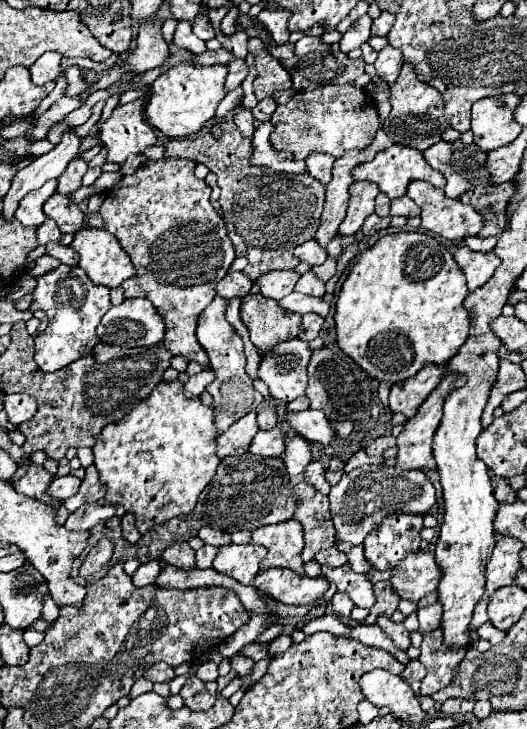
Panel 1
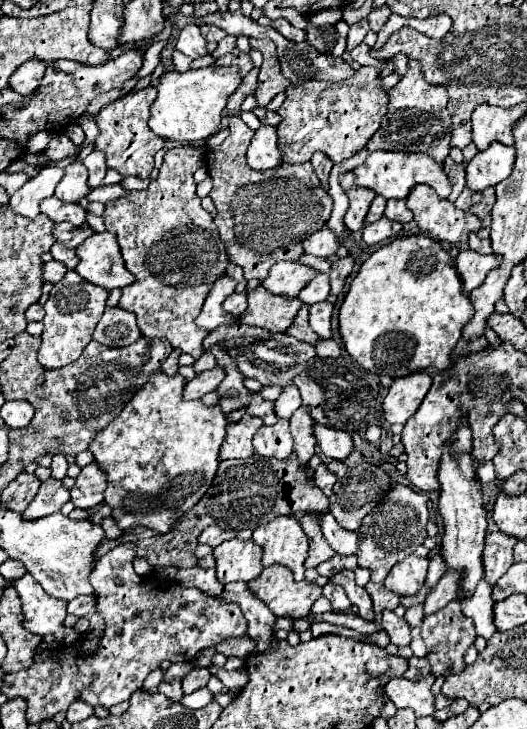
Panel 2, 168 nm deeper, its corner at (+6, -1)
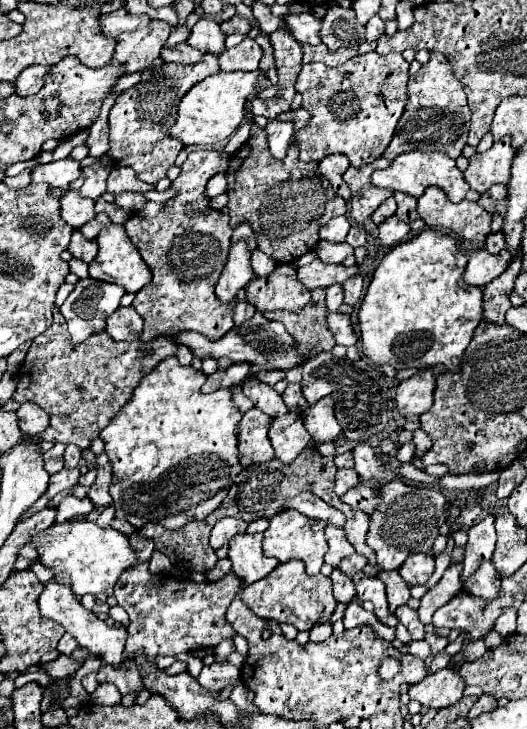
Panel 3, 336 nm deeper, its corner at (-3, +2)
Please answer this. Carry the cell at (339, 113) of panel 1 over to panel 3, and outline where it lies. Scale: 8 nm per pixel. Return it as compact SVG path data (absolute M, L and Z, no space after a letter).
M358 54L338 68L326 64L304 64L296 92L302 94L302 108L310 112L308 124L294 134L300 160L322 160L330 154L346 154L352 166L376 160L392 140L394 128L404 112L408 62L402 54L380 56Z

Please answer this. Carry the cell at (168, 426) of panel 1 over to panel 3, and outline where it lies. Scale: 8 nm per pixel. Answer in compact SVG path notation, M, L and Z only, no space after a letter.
M176 356L164 358L148 376L140 380L132 400L100 432L114 468L110 496L114 498L116 518L130 522L134 528L156 522L168 530L178 530L192 520L204 520L220 506L226 490L242 470L236 448L236 426L242 414L232 402L230 390L200 394L204 380L204 372L194 370L192 366L180 366Z

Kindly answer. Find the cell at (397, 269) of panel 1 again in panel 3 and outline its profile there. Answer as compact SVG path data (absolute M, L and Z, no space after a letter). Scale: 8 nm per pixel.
M422 230L418 236L394 246L378 264L358 310L364 354L374 364L390 364L396 370L444 364L450 372L456 372L462 352L482 320L482 290L470 288L462 280L466 262L468 258L458 250L454 238L440 230Z

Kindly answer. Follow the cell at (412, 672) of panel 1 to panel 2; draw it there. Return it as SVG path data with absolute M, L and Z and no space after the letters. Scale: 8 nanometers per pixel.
M411 657L409 659L409 669L405 673L407 679L423 679L423 675L431 673L431 665L427 659L419 659L419 657Z

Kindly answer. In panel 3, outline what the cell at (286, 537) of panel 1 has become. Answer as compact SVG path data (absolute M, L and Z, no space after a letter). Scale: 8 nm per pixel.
M284 510L270 520L268 530L264 532L264 542L262 542L264 554L274 556L280 562L302 560L306 564L306 574L314 576L314 574L320 572L320 566L324 564L322 556L328 550L328 544L326 544L326 538L324 538L324 526L326 526L324 520L308 518L308 516L304 516L296 510Z

